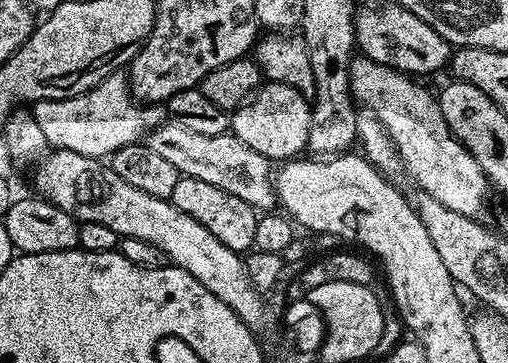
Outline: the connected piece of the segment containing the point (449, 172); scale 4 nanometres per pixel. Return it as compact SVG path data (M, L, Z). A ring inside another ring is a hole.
M363 57L353 58L352 65L348 69L348 80L352 83L352 93L357 104L365 112L375 115L386 129L386 133L390 133L400 154L400 160L404 163L404 171L417 183L415 186L421 191L430 193L434 201L442 201L446 209L454 209L454 213L479 216L481 214L479 211L483 209L484 201L488 197L488 191L490 192L489 181L482 173L475 157L456 140L450 128L444 126L439 98L433 92L431 95L420 84L423 82Z

